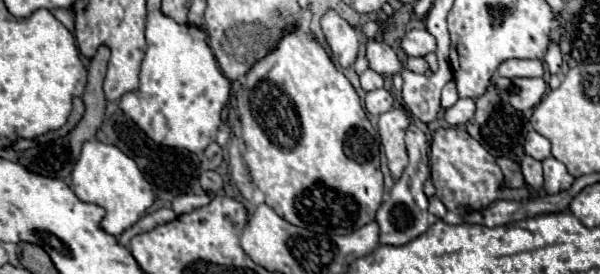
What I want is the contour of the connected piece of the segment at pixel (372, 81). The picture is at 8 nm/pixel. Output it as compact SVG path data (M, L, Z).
M366 69L362 75L360 75L360 85L364 91L372 91L372 89L378 89L378 87L384 87L384 79L372 71L372 69Z

